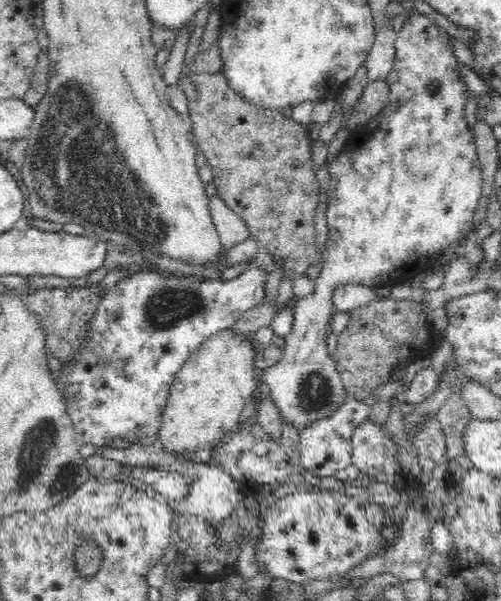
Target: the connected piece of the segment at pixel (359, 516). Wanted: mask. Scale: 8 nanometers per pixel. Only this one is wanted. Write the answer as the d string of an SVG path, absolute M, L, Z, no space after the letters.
M307 487L303 491L287 494L278 499L274 507L263 513L262 535L257 546L256 561L259 570L265 570L272 579L285 579L287 582L304 584L311 580L340 580L352 567L373 555L379 555L387 549L380 543L381 531L385 520L382 507L369 501L368 496L352 499L348 491L337 493L324 491L318 487Z

